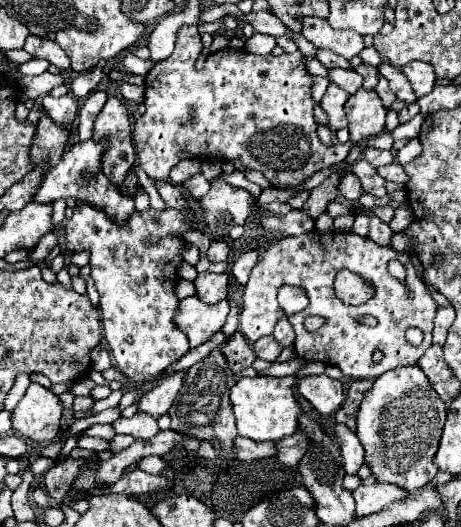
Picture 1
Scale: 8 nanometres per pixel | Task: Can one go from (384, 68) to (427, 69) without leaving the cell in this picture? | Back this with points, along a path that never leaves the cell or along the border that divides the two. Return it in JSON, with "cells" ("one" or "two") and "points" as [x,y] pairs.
{"cells":"two","points":[[401,69],[403,71],[403,74],[405,74],[406,79],[409,79],[410,87],[412,87],[415,96],[417,96],[418,99]]}

